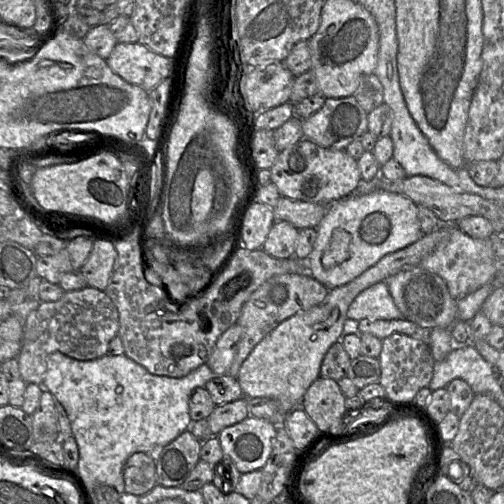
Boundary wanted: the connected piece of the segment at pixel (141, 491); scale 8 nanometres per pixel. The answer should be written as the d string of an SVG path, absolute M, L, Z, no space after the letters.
M132 454L124 465L123 479L126 495L142 496L151 491L157 485L154 455Z

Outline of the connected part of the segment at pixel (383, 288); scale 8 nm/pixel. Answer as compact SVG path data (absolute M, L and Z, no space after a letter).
M386 281L375 283L360 292L347 310L347 318L360 321L370 319L404 319L396 306Z

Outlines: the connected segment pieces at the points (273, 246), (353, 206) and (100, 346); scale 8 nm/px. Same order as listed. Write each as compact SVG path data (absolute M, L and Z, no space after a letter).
M277 220L272 225L262 249L272 257L287 259L295 257L299 230L291 223Z
M374 191L366 195L350 195L328 205L328 211L320 221L313 249L305 261L305 271L328 290L343 286L367 269L374 266L387 254L403 249L422 236L418 218L418 205L410 198L388 191Z
M85 287L67 291L56 302L40 303L24 321L23 340L17 357L21 379L27 384L42 385L47 358L60 352L76 360L89 361L107 353L108 344L119 329L118 311L104 291Z

